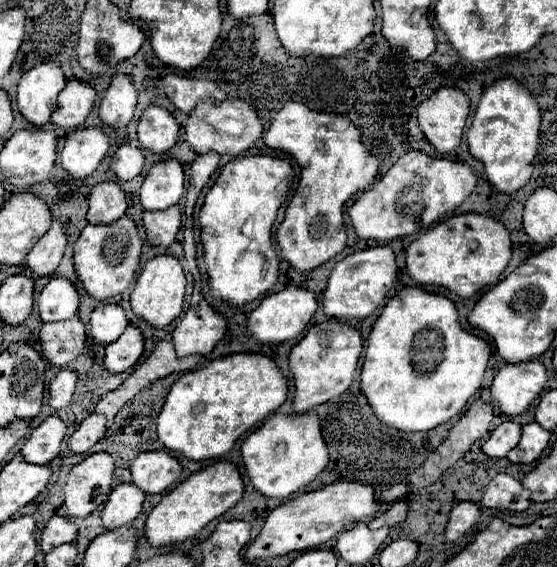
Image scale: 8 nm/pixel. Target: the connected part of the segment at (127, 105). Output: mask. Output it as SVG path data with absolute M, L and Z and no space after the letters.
M115 73L111 77L109 89L101 99L99 117L105 125L123 129L133 119L135 105L137 105L137 89L131 77L125 73Z

